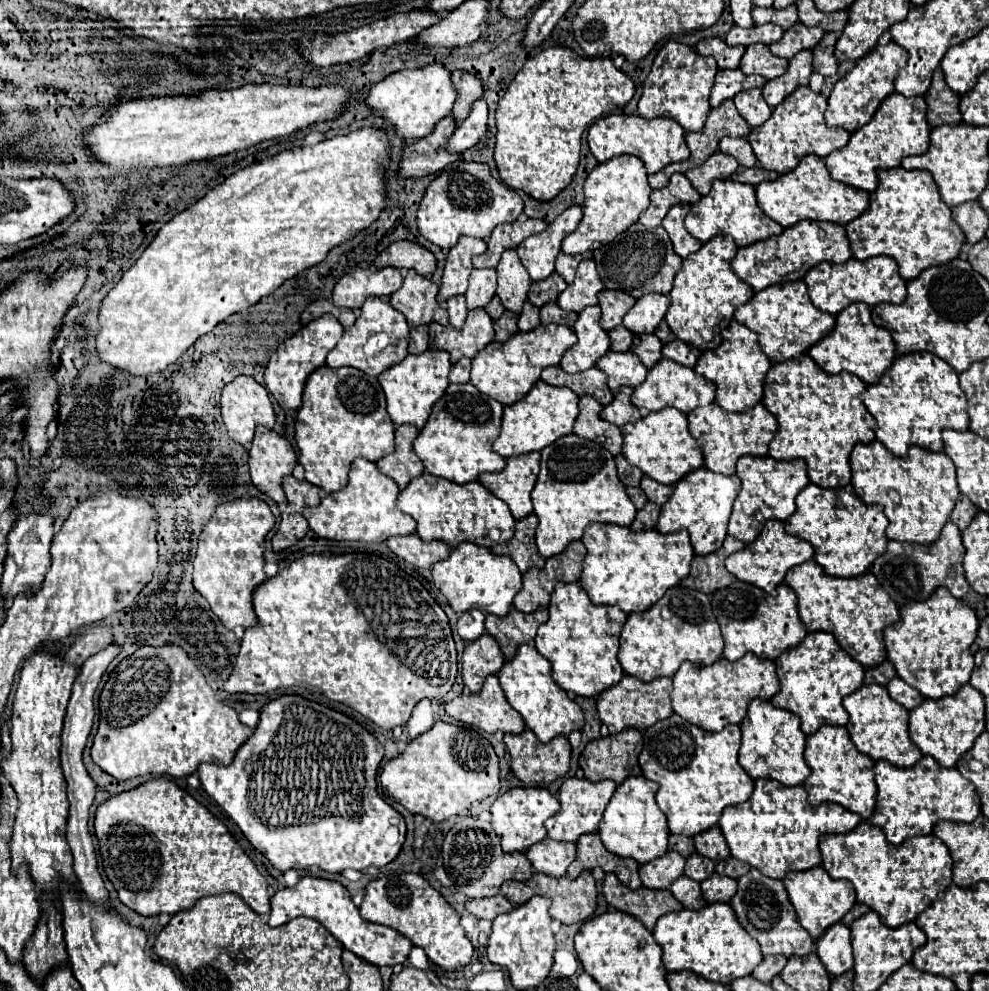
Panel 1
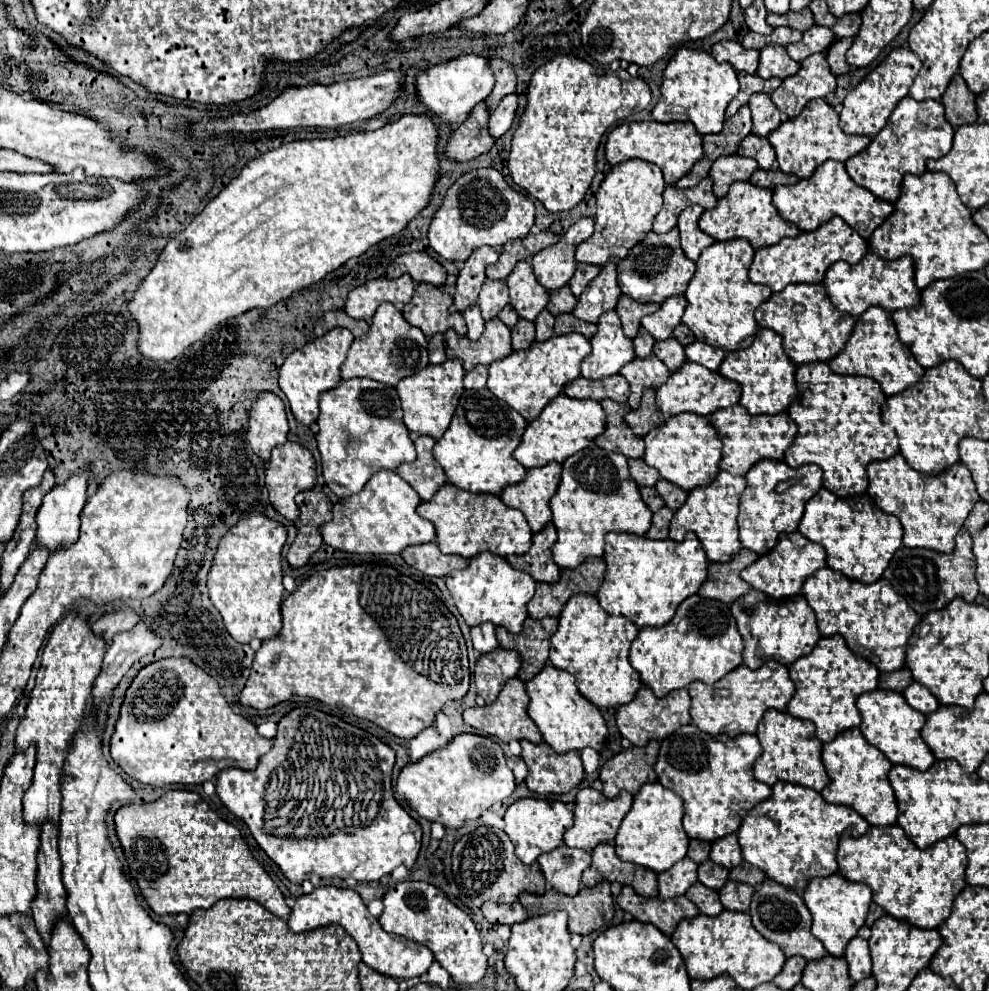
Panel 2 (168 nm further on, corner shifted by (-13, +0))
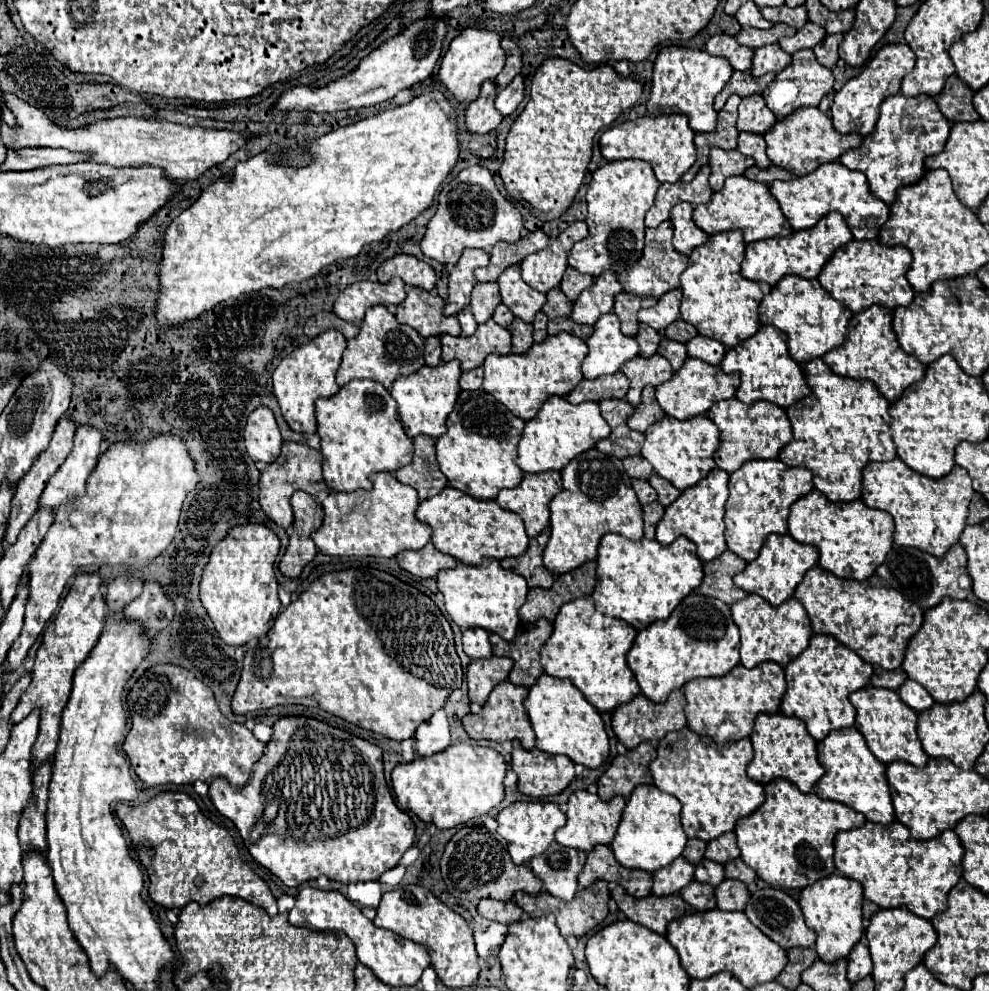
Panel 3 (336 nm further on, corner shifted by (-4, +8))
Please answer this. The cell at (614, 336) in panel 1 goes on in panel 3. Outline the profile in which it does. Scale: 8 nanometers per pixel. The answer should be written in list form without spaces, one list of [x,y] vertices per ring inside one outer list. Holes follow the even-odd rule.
[[[641,325],[639,331],[637,331],[637,335],[635,335],[635,339],[639,343],[639,355],[641,357],[651,357],[657,351],[657,345],[659,345],[661,335],[655,329],[651,329],[647,325]]]

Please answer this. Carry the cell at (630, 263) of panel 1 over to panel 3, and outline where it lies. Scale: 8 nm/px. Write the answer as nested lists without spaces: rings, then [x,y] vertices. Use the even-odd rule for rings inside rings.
[[[663,221],[659,227],[655,229],[647,229],[645,231],[645,249],[639,257],[637,263],[633,263],[625,275],[619,275],[619,283],[623,285],[623,291],[629,295],[637,295],[637,297],[661,297],[663,293],[677,289],[679,287],[679,275],[687,269],[687,255],[681,255],[675,251],[675,247],[671,245],[671,237],[673,237],[673,227],[671,221]]]

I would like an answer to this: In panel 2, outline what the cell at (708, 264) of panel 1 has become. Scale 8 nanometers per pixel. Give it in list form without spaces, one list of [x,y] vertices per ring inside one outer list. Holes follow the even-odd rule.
[[[746,239],[718,241],[700,253],[700,259],[696,261],[696,273],[686,289],[688,307],[682,317],[698,341],[720,347],[724,351],[746,349],[754,341],[758,333],[754,311],[772,295],[772,289],[754,285],[748,279],[752,257],[754,249]]]

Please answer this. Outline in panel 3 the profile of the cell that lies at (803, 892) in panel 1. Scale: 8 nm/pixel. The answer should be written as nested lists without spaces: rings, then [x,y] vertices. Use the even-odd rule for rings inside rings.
[[[833,873],[827,879],[819,879],[819,883],[805,887],[801,891],[799,905],[805,915],[807,927],[811,927],[817,933],[815,951],[817,951],[819,959],[823,959],[825,963],[831,963],[831,961],[847,957],[851,947],[863,935],[863,915],[861,915],[863,887],[861,887],[861,883]]]

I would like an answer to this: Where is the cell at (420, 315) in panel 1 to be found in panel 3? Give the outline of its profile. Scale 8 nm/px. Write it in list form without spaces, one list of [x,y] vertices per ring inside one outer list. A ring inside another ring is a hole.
[[[411,287],[405,301],[399,303],[395,317],[399,323],[411,325],[421,337],[451,333],[461,335],[461,327],[455,315],[443,315],[445,301],[421,287]]]

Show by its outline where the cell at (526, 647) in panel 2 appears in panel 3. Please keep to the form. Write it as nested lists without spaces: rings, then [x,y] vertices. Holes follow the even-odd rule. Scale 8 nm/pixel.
[[[539,619],[535,623],[521,623],[511,643],[499,639],[499,635],[489,635],[493,653],[511,657],[515,661],[509,675],[511,683],[531,687],[537,681],[537,677],[543,673],[543,667],[539,663],[539,649],[551,631],[551,623],[547,619]]]

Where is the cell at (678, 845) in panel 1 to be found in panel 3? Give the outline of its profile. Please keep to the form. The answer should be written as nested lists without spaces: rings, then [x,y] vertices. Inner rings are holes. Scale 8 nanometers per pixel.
[[[689,839],[687,841],[687,847],[683,849],[683,857],[689,861],[689,863],[699,863],[705,855],[705,841],[703,839]]]

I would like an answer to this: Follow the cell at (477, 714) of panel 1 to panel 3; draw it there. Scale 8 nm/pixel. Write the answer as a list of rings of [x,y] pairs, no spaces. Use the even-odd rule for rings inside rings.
[[[511,681],[499,683],[491,691],[487,703],[481,707],[479,713],[469,713],[469,715],[465,715],[461,719],[465,731],[469,733],[469,737],[473,737],[473,739],[489,739],[489,741],[497,741],[497,743],[519,739],[525,749],[533,749],[535,747],[535,733],[533,733],[533,727],[529,723],[529,715],[527,715],[525,707],[523,707],[523,699],[527,697],[527,693],[529,691],[525,687],[515,687]]]

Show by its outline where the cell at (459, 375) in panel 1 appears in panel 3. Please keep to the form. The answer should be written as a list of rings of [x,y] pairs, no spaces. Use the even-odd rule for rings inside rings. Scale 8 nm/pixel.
[[[475,367],[471,371],[465,371],[459,379],[461,383],[461,389],[479,389],[481,387],[481,381],[483,381],[483,369],[481,367]]]

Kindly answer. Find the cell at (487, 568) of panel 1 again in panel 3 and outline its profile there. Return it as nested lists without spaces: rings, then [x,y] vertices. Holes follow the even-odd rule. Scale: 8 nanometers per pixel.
[[[483,559],[479,567],[467,567],[459,563],[453,569],[439,571],[437,587],[445,597],[445,609],[449,617],[461,627],[483,627],[485,631],[493,631],[503,639],[511,641],[519,627],[517,611],[525,603],[527,597],[527,583],[523,577],[515,575],[513,571],[505,571],[497,559]]]

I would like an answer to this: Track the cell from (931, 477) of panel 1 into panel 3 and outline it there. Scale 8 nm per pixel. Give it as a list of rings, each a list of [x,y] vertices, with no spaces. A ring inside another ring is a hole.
[[[897,457],[893,461],[883,461],[883,463],[873,461],[863,469],[861,499],[869,507],[883,509],[883,511],[891,513],[891,517],[895,521],[893,541],[897,545],[903,545],[903,547],[917,547],[921,551],[927,551],[927,553],[935,555],[935,557],[943,557],[947,553],[947,549],[959,539],[961,531],[965,529],[965,517],[967,517],[967,507],[969,507],[971,497],[973,497],[971,477],[959,465],[955,465],[953,471],[949,475],[941,477],[941,479],[931,479],[927,475],[921,475],[921,473],[913,471],[911,467],[907,467]]]

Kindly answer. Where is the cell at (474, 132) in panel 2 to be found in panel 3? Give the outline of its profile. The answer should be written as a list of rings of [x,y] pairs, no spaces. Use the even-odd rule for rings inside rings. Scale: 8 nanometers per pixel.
[[[485,81],[483,87],[481,87],[479,97],[465,111],[465,127],[467,127],[469,133],[485,135],[485,133],[493,131],[501,123],[503,117],[493,107],[495,95],[497,95],[495,83],[493,81]]]

